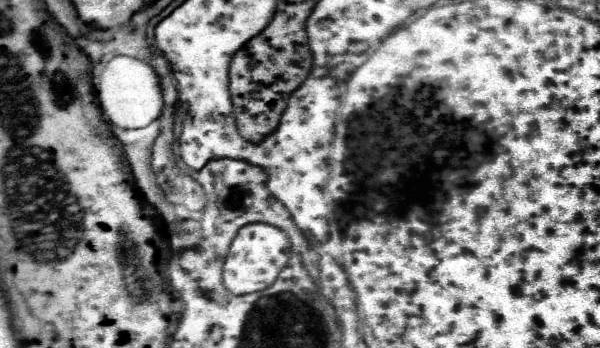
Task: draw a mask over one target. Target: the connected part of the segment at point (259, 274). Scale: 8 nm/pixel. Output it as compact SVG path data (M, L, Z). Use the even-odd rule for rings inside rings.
M248 224L238 230L238 236L232 242L230 256L224 262L224 284L236 294L252 294L268 288L288 264L290 258L290 238L276 226L268 224Z

